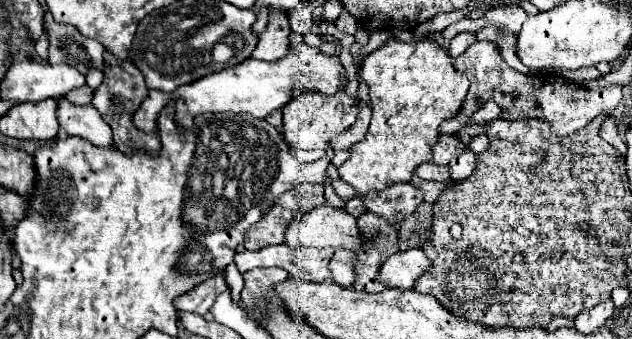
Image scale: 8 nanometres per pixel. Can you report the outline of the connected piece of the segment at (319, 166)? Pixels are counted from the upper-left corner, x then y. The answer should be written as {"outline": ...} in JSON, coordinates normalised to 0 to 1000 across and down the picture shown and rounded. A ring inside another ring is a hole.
{"outline":[[[519,466],[500,472],[494,484],[481,484],[481,537],[516,549],[516,537],[519,537],[519,507],[516,507],[519,484],[522,484]]]}

